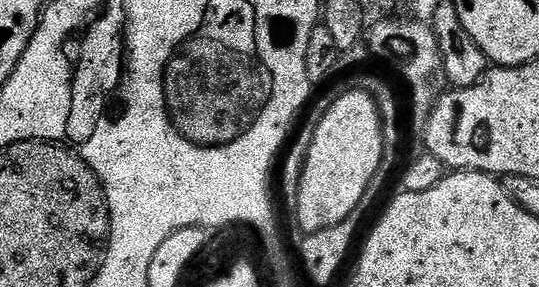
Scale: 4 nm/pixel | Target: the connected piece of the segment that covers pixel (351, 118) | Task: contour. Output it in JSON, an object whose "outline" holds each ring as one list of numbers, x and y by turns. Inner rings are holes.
{"outline":[[345,89,346,92,337,93,334,104,330,104,330,108,325,114,319,115,316,131,312,134,312,143,308,146,308,155,304,158,304,171,300,174,300,187,296,190,296,222,301,226,304,234,313,234,314,232,322,232,326,228,330,228,334,224,338,224,342,220,346,220,346,216,350,216,350,212,354,212,354,208,358,208,358,200,362,200,362,196,366,196,366,188,370,188,370,180,374,180,374,172,378,172,380,162,386,153,384,149,384,125,380,119,378,108,374,104,374,100,366,92,361,90]]}

